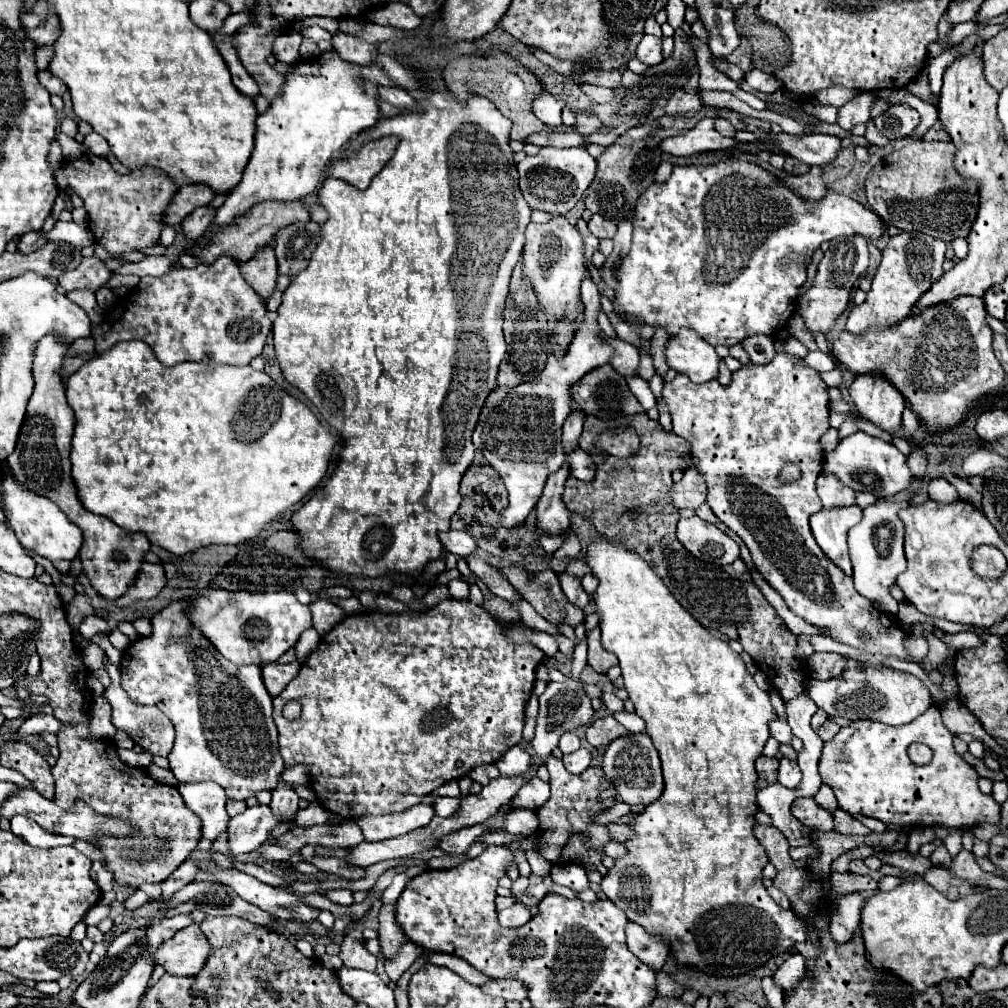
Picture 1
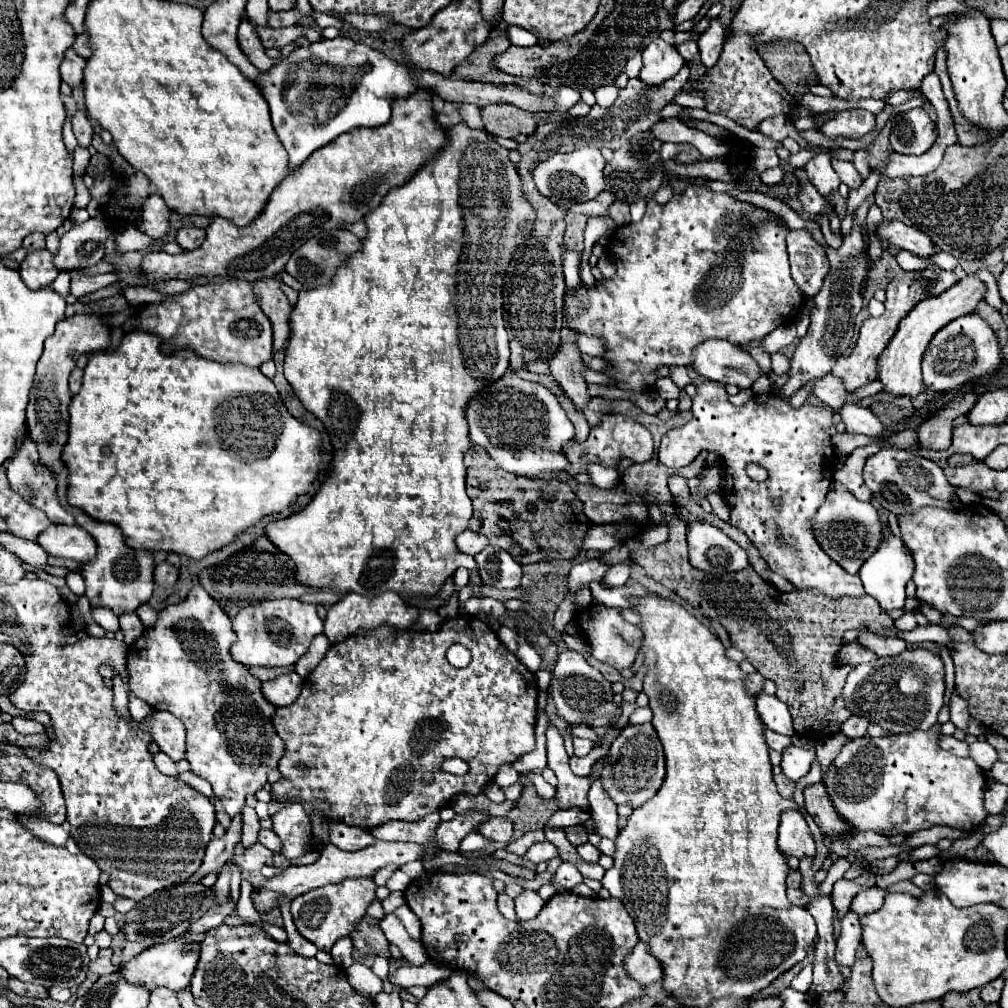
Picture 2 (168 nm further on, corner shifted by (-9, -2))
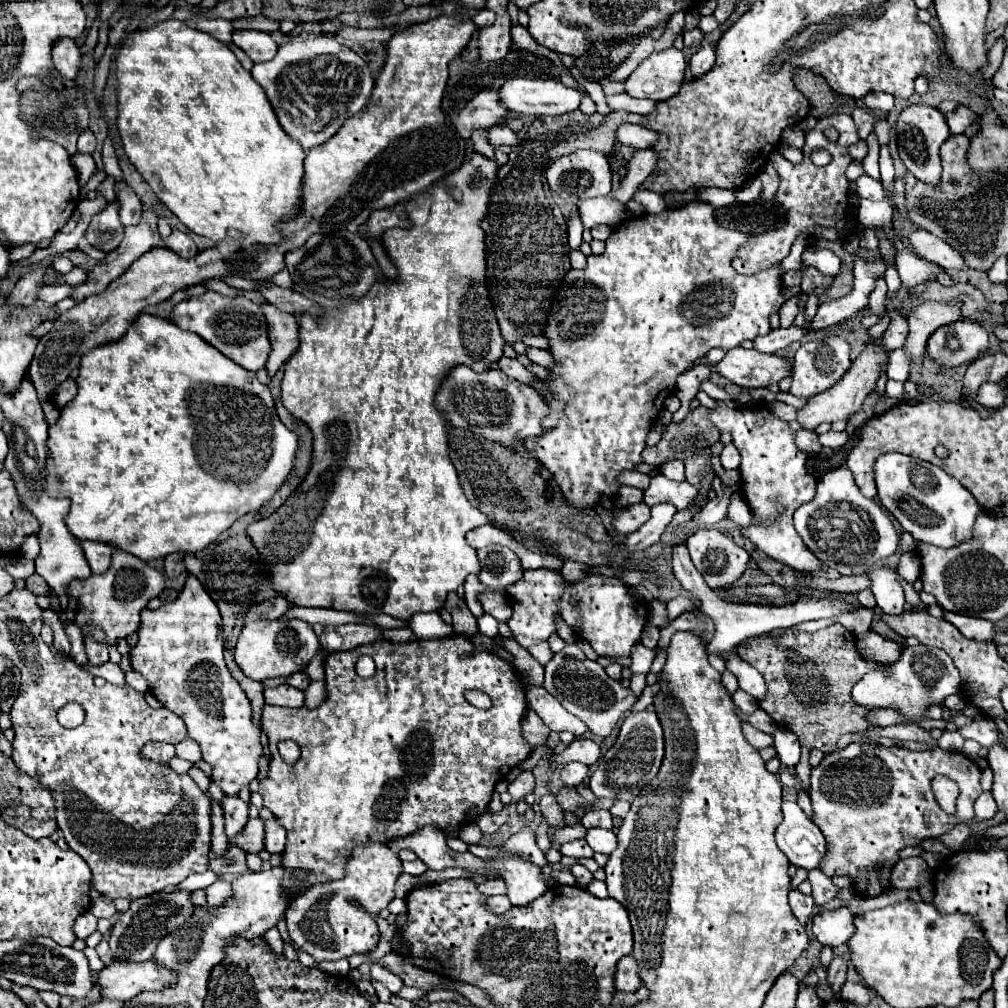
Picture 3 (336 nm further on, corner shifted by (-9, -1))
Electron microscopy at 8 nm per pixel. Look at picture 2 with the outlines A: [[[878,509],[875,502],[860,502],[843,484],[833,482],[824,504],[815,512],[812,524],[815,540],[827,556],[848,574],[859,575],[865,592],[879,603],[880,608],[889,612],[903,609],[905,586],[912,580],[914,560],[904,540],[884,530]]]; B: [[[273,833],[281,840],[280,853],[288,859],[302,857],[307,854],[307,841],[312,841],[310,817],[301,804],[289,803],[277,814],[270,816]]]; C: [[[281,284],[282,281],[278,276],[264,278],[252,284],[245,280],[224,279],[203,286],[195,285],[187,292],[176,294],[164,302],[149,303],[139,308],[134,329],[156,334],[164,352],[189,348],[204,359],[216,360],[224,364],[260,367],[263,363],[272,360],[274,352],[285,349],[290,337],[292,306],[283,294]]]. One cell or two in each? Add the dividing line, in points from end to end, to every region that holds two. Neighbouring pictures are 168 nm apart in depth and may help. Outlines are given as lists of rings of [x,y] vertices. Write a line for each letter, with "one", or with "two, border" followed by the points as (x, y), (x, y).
A: two, border (885, 531), (879, 545), (858, 569), (858, 574)
B: one
C: two, border (251, 284), (258, 307), (270, 321), (272, 349), (274, 351)

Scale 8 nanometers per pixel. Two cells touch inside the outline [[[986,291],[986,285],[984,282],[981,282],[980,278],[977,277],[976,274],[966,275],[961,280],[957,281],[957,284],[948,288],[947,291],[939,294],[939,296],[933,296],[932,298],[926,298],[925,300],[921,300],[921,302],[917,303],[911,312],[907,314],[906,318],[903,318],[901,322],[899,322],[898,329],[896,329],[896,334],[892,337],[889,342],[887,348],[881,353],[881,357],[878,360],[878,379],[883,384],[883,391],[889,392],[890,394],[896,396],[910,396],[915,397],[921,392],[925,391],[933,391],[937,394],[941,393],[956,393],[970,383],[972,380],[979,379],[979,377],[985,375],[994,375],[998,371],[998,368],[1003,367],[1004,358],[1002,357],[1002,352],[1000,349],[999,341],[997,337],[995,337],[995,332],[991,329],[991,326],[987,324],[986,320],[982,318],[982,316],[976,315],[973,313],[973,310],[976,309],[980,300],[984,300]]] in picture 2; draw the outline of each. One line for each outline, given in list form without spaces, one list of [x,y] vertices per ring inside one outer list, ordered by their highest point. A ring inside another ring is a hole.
[[[969,274],[961,280],[958,280],[957,284],[948,288],[947,291],[939,294],[939,296],[926,298],[925,300],[921,300],[921,302],[917,303],[915,307],[911,309],[911,312],[907,314],[907,317],[903,318],[903,320],[899,322],[896,334],[890,340],[887,348],[885,348],[881,353],[881,357],[879,357],[878,379],[883,384],[883,391],[896,396],[908,397],[915,397],[925,391],[926,387],[924,387],[922,378],[922,358],[930,340],[932,340],[933,336],[937,334],[937,331],[941,330],[941,328],[943,328],[946,324],[949,324],[960,317],[966,316],[967,314],[973,313],[973,310],[976,309],[980,300],[984,300],[985,291],[985,283],[981,282],[980,278],[978,278],[976,274]]]
[[[975,313],[967,314],[943,326],[933,336],[933,339],[930,340],[922,358],[924,387],[926,387],[927,391],[933,391],[937,394],[945,392],[953,394],[960,391],[962,387],[968,385],[972,380],[979,379],[979,377],[985,375],[994,375],[998,371],[998,368],[1003,367],[1003,364],[1005,362],[1002,357],[999,341],[995,337],[995,332],[993,332],[991,326],[987,324],[982,316]]]

